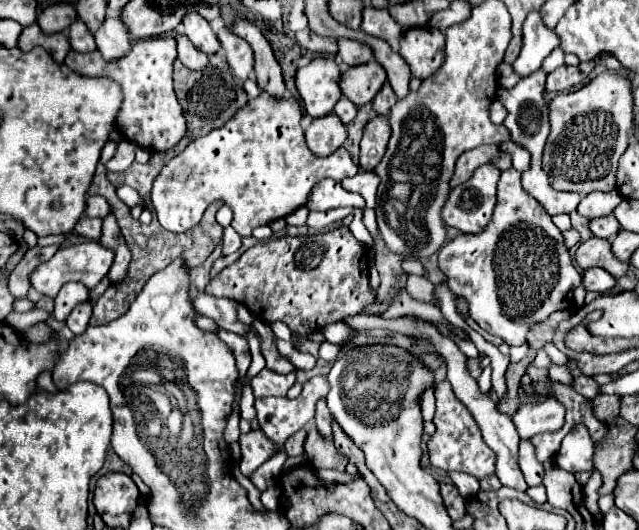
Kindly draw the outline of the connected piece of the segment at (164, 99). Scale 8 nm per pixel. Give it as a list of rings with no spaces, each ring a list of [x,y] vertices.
[[[159,35],[133,43],[131,53],[117,61],[107,63],[97,51],[85,55],[77,51],[69,51],[63,63],[79,75],[105,77],[119,83],[123,91],[123,105],[115,119],[117,131],[143,149],[167,151],[173,145],[177,145],[179,137],[185,135],[185,117],[181,113],[181,105],[177,103],[173,79],[171,79],[175,57],[177,57],[175,39]]]

